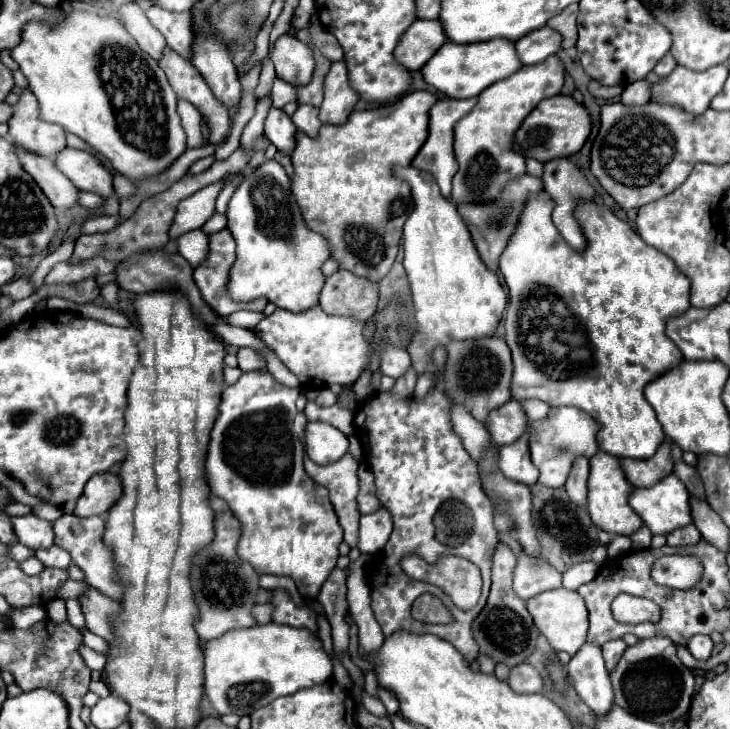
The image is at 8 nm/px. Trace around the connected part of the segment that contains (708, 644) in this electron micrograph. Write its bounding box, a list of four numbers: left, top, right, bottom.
[688,636,714,660]

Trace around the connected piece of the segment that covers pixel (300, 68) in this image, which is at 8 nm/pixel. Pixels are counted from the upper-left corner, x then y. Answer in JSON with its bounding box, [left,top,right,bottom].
[272,36,314,86]

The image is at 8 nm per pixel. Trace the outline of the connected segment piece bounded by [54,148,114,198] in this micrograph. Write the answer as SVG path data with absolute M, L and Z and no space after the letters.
M64 148L56 156L54 164L74 182L78 190L94 192L102 198L110 198L114 194L112 174L104 166L100 166L100 162L92 154L74 148Z

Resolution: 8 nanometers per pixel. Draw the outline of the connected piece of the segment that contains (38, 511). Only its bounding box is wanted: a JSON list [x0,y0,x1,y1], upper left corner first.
[34,504,64,522]

